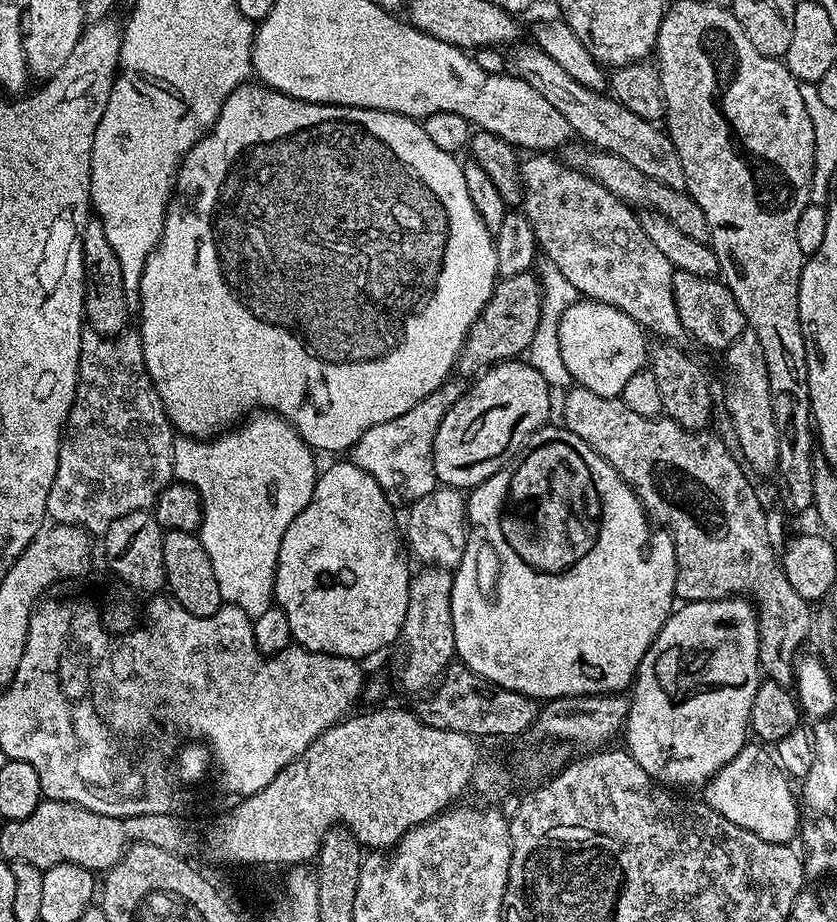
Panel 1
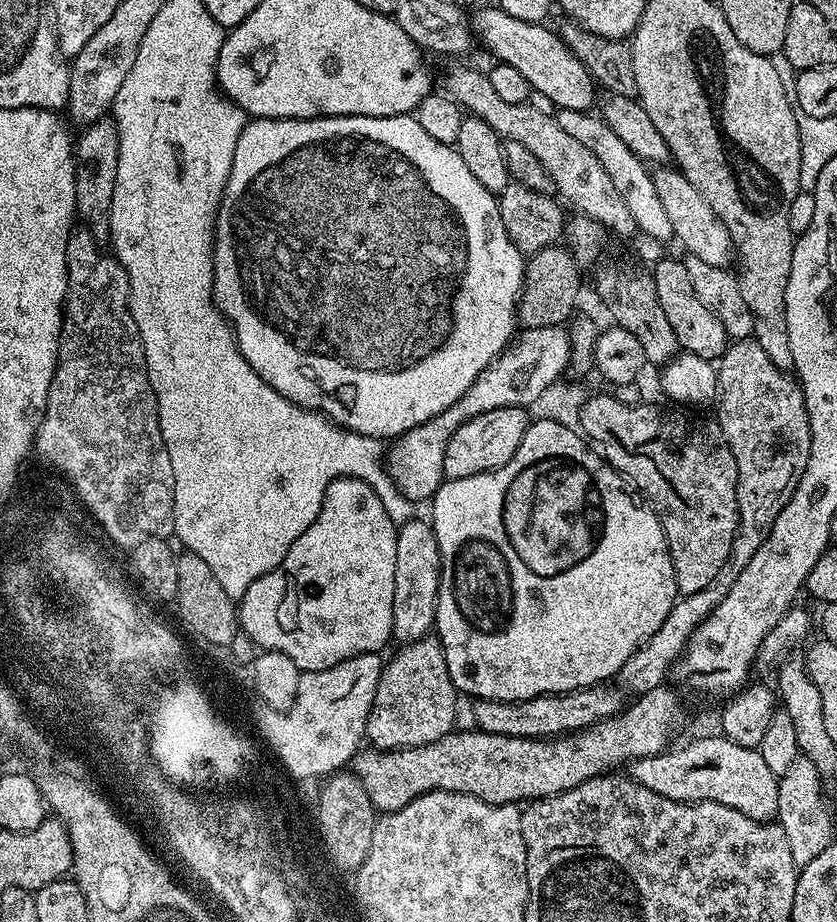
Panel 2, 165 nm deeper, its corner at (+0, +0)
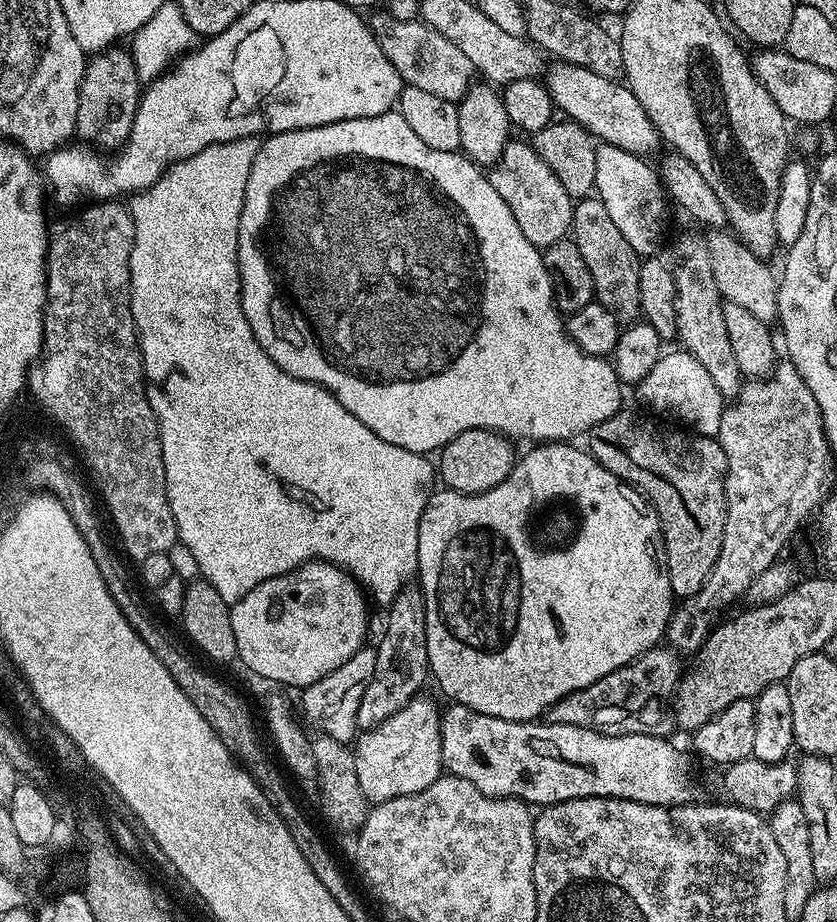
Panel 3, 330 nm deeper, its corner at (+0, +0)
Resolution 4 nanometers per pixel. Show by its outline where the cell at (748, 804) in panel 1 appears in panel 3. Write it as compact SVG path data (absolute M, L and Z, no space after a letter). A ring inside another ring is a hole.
M452 702L443 709L441 720L441 762L443 771L450 776L466 778L482 794L497 798L511 798L522 800L529 806L547 806L549 804L561 804L567 800L578 798L618 798L630 802L642 802L643 804L657 804L658 806L672 807L673 804L693 803L692 796L692 764L684 752L679 752L671 743L671 739L663 736L647 736L646 734L622 734L611 736L610 734L598 734L594 730L582 730L582 726L562 726L561 724L549 724L547 722L525 722L522 720L507 720L506 718L494 718L490 714L478 714L478 710L470 710L466 706Z

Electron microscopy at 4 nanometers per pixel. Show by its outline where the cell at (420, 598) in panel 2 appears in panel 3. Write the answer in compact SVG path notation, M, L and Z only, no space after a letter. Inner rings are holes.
M406 586L396 595L394 602L387 605L388 621L384 624L384 637L376 648L374 678L358 702L356 727L360 730L378 727L384 719L390 718L395 711L402 710L421 693L424 683L429 683L430 669L426 650L426 610L424 593L419 587Z

